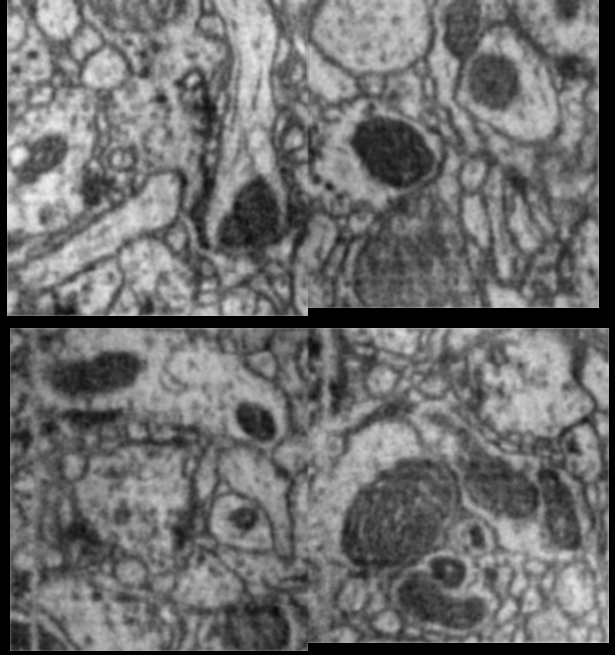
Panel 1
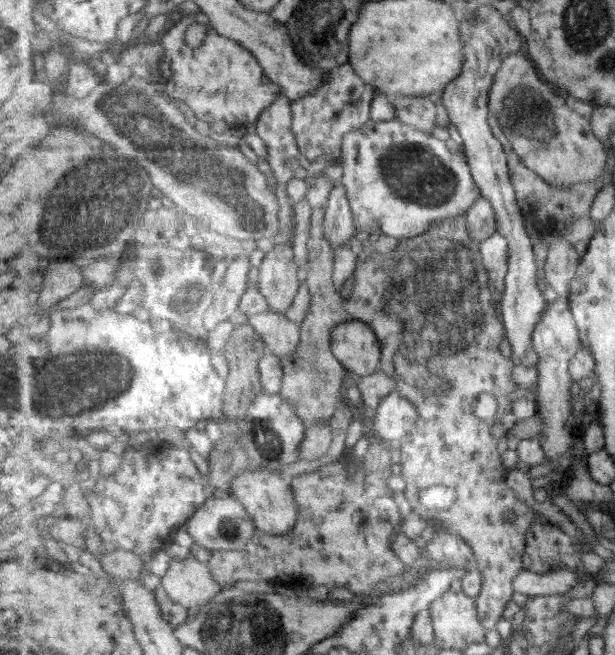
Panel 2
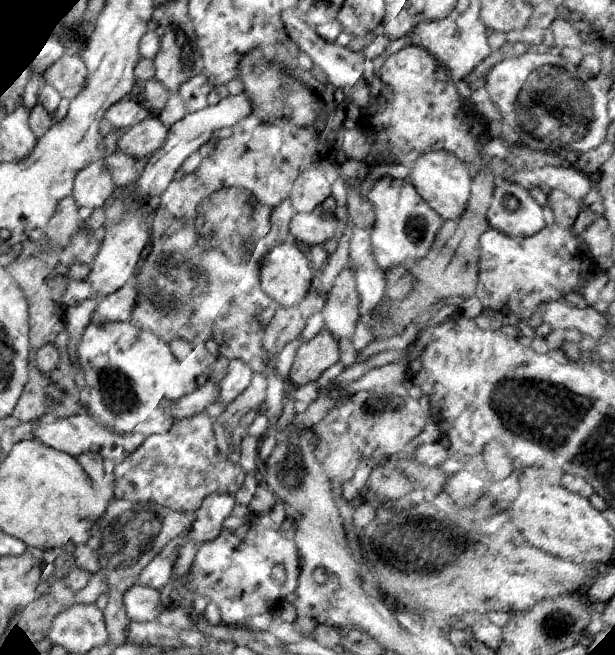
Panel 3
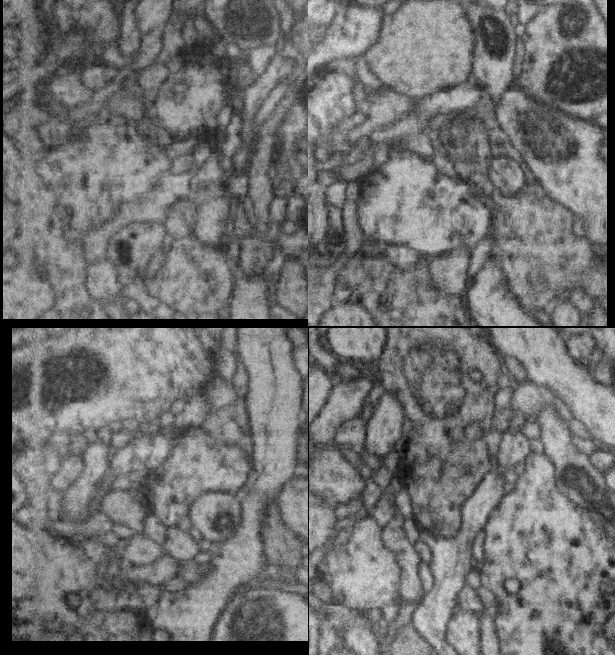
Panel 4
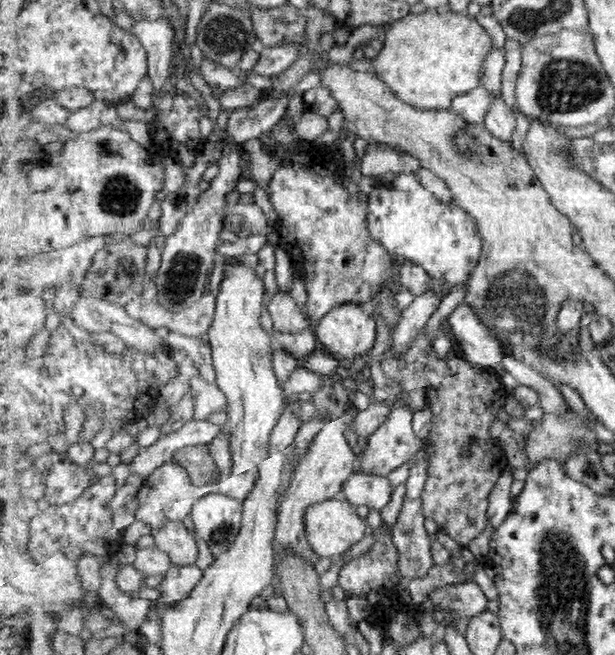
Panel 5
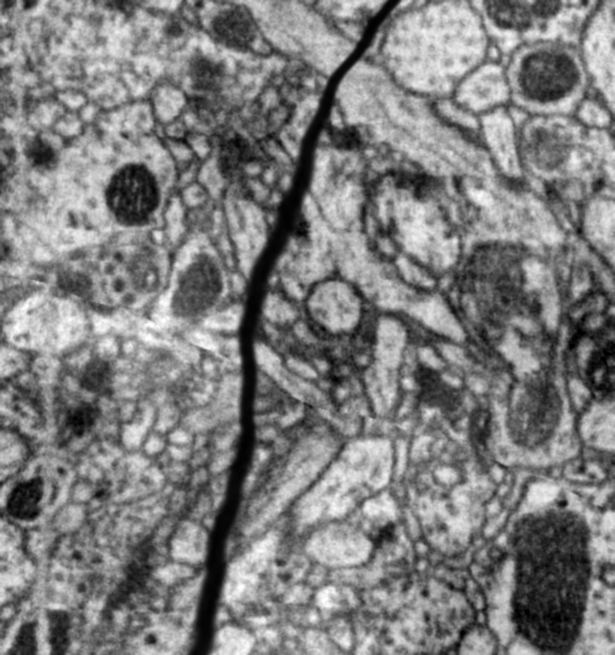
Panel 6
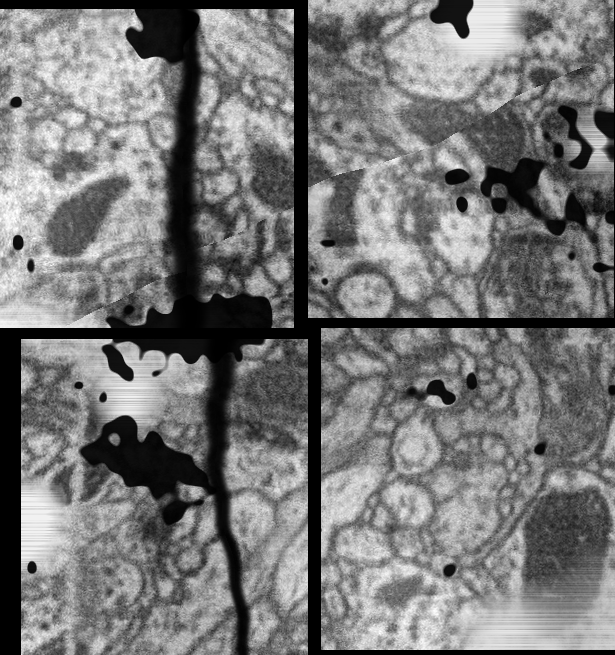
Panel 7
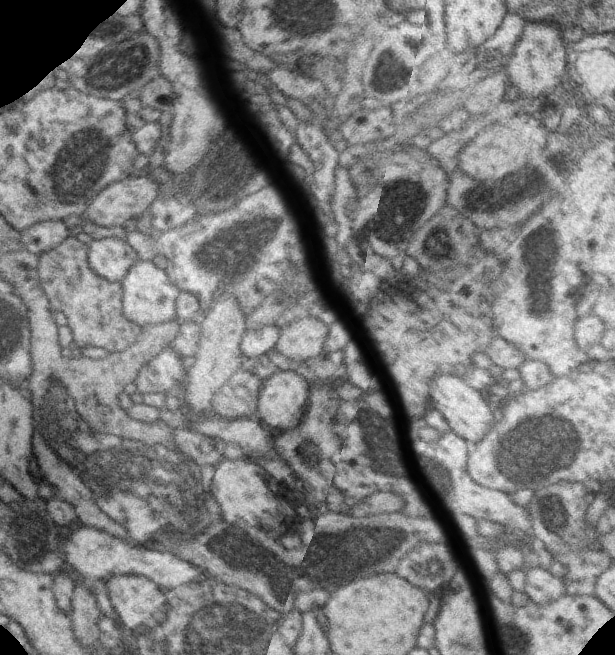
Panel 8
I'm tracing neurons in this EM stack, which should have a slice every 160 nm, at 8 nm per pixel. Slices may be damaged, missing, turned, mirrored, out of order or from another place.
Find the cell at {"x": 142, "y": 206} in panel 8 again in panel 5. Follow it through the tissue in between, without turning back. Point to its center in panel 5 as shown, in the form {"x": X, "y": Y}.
{"x": 333, "y": 527}

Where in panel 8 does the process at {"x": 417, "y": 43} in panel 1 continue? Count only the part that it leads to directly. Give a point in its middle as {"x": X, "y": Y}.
{"x": 373, "y": 621}

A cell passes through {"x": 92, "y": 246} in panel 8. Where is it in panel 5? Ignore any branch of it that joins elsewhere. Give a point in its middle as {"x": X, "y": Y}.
{"x": 374, "y": 492}

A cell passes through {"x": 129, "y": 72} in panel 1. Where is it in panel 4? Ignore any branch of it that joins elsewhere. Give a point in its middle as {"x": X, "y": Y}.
{"x": 385, "y": 427}

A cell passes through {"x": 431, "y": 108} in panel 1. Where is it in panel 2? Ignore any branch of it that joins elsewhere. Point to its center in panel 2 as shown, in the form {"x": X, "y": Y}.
{"x": 420, "y": 113}

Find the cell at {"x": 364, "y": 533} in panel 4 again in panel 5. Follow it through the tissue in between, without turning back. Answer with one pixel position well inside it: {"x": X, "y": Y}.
{"x": 366, "y": 574}

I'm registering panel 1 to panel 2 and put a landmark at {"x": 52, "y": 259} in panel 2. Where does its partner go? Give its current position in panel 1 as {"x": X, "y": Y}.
{"x": 353, "y": 574}

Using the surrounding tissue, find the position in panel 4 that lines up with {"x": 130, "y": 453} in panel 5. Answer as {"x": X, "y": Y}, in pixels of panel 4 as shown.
{"x": 154, "y": 433}

